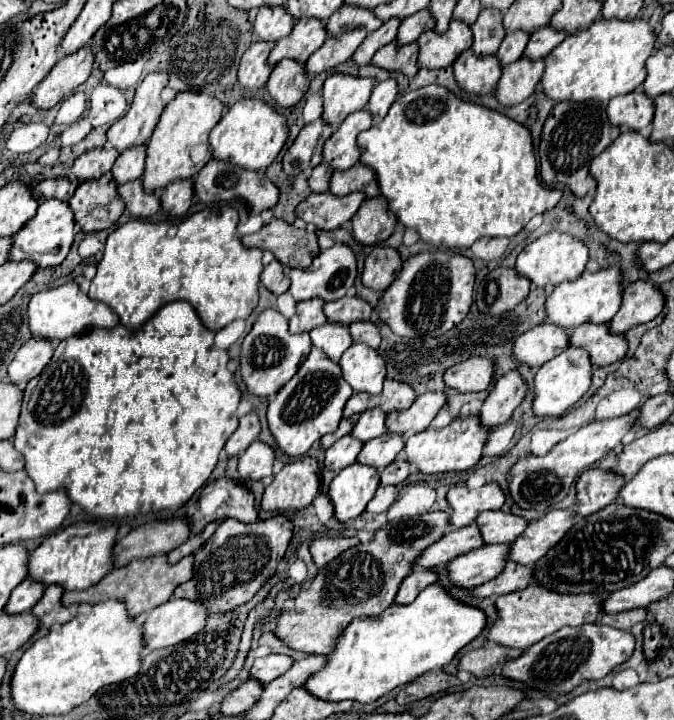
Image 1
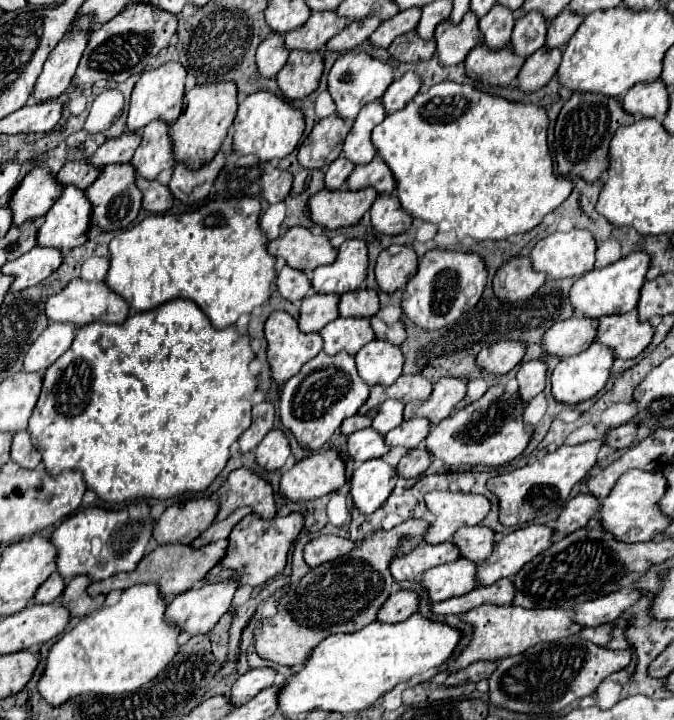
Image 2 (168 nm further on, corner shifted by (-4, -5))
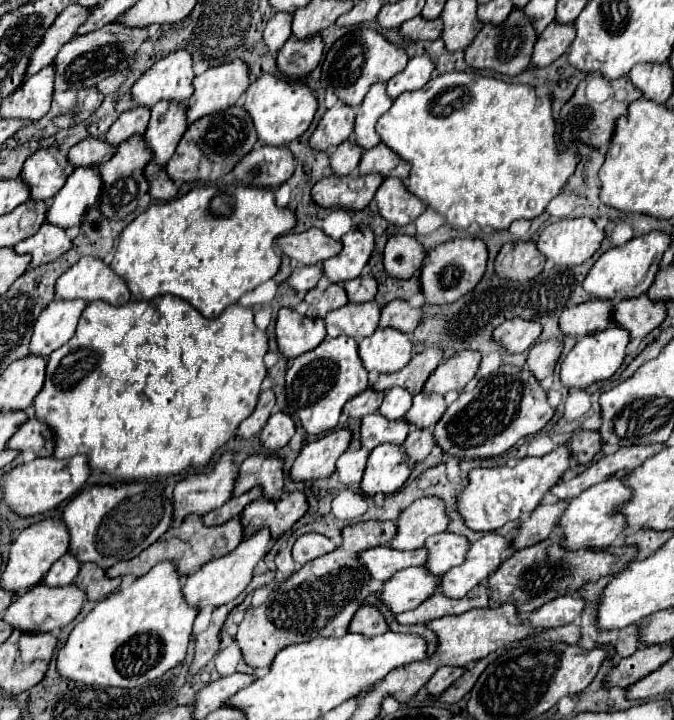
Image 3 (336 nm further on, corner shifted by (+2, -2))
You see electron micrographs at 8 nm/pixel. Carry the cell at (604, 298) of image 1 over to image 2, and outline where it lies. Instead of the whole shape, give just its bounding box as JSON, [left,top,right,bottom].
[569,251,649,319]

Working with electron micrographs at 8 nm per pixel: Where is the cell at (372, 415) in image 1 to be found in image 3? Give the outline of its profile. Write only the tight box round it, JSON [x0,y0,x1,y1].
[379,388,411,420]

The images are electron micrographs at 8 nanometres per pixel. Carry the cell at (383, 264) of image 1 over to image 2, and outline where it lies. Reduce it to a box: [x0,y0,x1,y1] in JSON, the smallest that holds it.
[375,245,417,293]

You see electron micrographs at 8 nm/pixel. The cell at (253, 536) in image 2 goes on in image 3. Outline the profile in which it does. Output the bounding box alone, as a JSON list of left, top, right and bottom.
[241,492,309,540]

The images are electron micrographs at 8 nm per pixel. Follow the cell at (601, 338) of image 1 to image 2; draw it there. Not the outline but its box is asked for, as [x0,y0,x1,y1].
[595,311,653,359]

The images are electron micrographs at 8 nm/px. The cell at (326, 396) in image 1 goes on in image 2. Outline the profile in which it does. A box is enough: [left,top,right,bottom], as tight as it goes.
[279,351,371,449]

